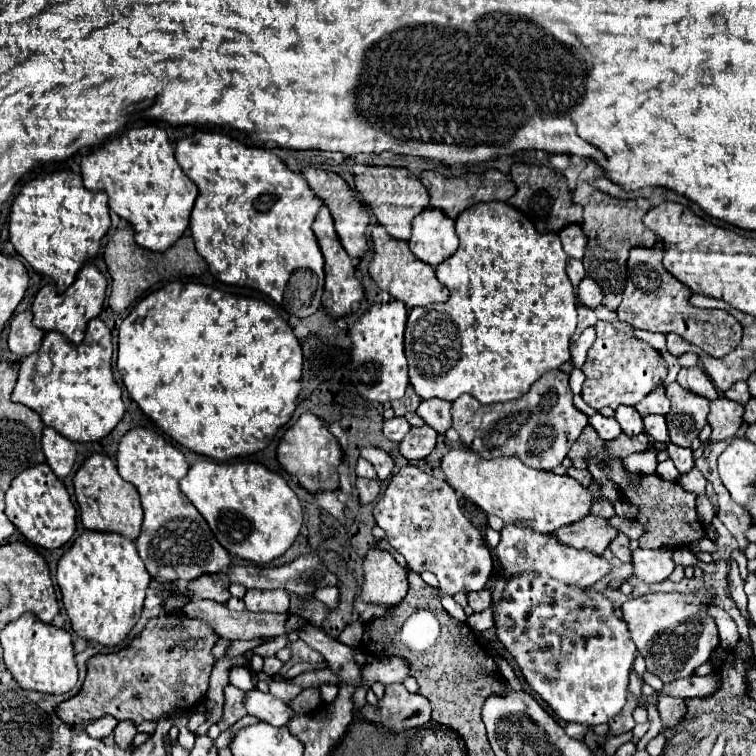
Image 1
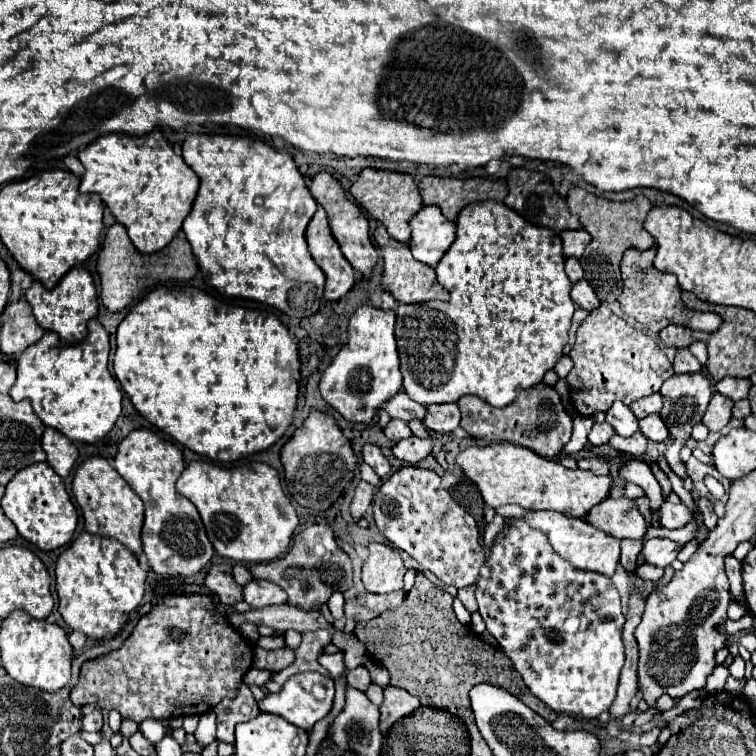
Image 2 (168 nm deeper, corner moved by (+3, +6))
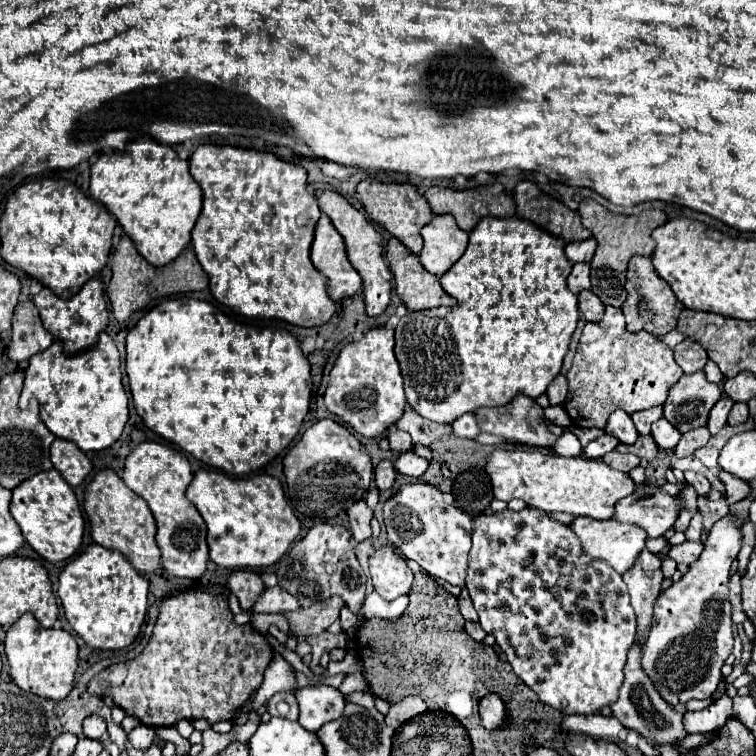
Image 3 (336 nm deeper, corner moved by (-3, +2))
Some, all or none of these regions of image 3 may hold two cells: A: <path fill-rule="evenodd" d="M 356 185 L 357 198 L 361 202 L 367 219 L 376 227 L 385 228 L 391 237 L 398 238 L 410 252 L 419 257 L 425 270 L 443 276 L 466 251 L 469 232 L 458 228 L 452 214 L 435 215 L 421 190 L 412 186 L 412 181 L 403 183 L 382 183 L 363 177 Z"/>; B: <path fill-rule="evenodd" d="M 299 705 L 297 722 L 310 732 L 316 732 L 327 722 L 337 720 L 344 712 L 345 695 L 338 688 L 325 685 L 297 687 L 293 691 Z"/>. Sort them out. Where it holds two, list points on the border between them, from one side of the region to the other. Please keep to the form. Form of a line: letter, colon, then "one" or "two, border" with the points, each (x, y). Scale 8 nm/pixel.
A: two, border (434, 214), (419, 230), (422, 246), (417, 255)
B: one

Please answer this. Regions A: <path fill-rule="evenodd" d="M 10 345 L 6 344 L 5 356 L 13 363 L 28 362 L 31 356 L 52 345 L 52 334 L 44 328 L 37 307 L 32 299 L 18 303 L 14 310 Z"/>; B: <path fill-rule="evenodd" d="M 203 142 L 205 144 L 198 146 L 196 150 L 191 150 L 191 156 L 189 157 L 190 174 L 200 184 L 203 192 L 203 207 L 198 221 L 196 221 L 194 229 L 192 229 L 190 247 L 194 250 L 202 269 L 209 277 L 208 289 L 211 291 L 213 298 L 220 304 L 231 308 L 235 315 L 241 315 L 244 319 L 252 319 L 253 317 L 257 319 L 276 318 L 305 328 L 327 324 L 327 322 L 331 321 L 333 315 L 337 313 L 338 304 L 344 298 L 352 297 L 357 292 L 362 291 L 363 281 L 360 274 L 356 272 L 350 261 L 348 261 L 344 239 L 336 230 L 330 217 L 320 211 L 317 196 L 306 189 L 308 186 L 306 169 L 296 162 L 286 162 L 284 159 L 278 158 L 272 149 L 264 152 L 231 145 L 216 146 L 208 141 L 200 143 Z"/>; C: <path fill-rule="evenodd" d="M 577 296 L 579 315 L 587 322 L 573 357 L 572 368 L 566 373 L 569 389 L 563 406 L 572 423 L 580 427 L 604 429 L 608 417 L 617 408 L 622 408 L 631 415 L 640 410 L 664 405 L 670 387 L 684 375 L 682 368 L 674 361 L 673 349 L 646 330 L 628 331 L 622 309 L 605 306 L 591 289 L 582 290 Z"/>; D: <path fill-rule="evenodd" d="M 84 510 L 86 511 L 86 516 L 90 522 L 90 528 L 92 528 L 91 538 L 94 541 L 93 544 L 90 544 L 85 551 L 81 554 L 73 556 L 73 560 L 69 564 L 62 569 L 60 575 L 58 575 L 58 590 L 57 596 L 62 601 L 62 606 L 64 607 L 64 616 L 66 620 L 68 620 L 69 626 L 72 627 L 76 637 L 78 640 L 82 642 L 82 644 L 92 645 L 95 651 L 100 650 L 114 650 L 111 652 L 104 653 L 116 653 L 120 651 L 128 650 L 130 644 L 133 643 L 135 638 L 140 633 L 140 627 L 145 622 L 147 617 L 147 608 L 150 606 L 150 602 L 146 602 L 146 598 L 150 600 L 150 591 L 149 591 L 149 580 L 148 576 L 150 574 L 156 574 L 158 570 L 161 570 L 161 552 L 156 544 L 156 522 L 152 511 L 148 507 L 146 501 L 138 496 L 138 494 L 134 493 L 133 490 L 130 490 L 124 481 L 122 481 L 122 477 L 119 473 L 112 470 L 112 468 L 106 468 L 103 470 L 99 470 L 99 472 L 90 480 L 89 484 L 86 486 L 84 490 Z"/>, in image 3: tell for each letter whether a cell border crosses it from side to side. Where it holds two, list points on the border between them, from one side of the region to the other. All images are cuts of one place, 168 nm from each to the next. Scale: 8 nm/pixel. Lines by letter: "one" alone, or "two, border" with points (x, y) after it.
A: one
B: two, border (322, 212), (313, 231), (310, 260), (326, 279), (326, 292), (337, 304)
C: two, border (605, 306), (603, 315), (599, 320), (587, 321)
D: two, border (94, 543), (117, 549), (138, 572), (142, 572), (147, 576)

